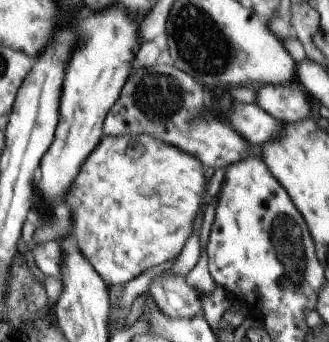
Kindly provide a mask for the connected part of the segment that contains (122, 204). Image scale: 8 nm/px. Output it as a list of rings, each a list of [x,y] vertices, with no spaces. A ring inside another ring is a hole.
[[[102,134],[94,150],[79,166],[64,195],[64,203],[69,205],[70,233],[76,247],[107,286],[123,286],[145,269],[179,254],[205,193],[204,169],[195,156],[150,135]]]

